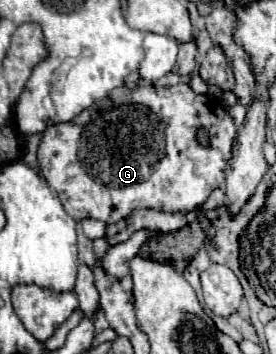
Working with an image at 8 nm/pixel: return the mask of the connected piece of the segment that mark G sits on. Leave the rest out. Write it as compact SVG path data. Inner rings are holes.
M139 85L135 89L117 87L105 99L93 103L93 107L85 109L75 121L55 123L43 131L37 159L41 175L47 183L59 193L61 203L69 217L75 221L81 219L99 219L105 225L113 225L121 219L127 219L135 209L155 209L163 213L191 213L199 205L207 201L213 189L221 187L225 181L225 165L229 155L225 155L219 147L203 147L197 143L197 131L203 127L201 117L209 117L209 103L217 103L211 95L197 95L189 89L189 85L175 87L153 87ZM159 125L165 125L165 157L161 159L161 149L157 137L161 137ZM135 137L141 141L141 149L145 153L135 153Z

